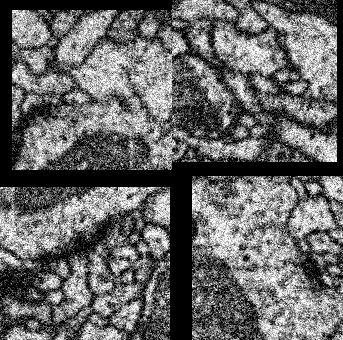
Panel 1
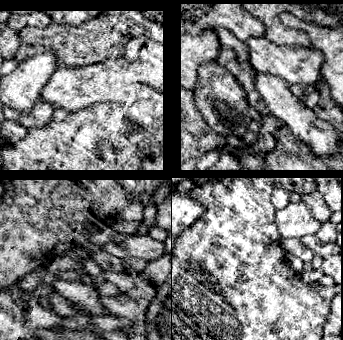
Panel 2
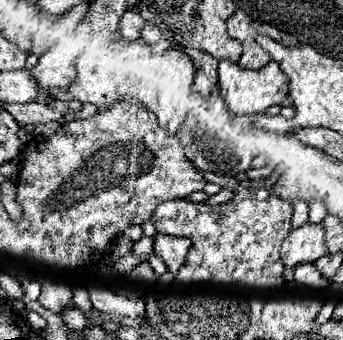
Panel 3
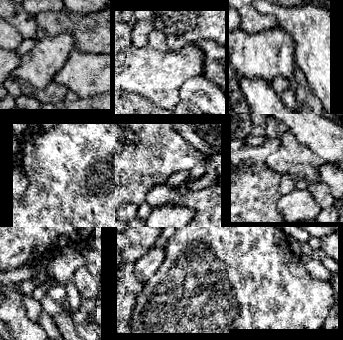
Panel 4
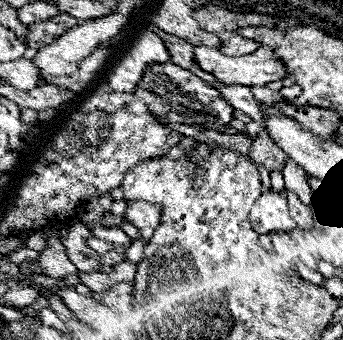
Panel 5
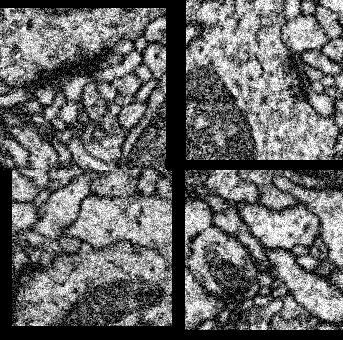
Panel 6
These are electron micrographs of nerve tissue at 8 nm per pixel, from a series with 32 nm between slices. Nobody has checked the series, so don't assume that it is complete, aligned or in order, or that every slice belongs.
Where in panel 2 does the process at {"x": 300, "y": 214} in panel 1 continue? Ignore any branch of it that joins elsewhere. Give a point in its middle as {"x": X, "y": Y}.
{"x": 295, "y": 221}

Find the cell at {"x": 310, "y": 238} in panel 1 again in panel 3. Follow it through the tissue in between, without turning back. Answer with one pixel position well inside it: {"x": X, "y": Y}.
{"x": 306, "y": 274}

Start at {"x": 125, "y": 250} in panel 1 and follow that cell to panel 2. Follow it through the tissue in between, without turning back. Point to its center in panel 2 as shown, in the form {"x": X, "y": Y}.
{"x": 145, "y": 249}

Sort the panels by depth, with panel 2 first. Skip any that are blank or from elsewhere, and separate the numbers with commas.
2, 4, 6, 3, 5, 1

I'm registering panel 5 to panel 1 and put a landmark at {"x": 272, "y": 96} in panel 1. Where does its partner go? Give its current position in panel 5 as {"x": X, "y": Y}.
{"x": 267, "y": 100}

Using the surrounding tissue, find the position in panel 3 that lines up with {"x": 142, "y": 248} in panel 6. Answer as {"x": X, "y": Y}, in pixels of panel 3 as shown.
{"x": 148, "y": 110}

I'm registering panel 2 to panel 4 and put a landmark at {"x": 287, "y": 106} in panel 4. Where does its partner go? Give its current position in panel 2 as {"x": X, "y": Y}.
{"x": 302, "y": 102}

